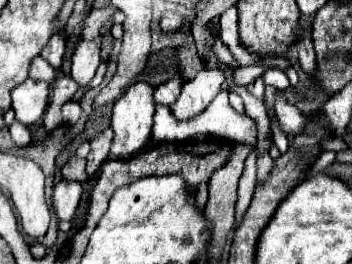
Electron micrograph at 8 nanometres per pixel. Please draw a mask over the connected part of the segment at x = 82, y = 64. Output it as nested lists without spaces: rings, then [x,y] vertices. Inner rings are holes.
[[[82,40],[76,46],[76,52],[72,54],[72,78],[78,82],[78,86],[86,86],[100,66],[100,48],[96,42]]]

